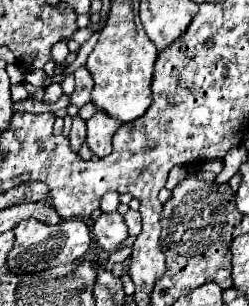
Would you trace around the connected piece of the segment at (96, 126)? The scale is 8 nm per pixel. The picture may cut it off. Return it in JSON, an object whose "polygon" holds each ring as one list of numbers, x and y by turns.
{"polygon":[[97,111,91,119,87,119,87,145,97,157,111,153,111,137,119,125,121,121,109,117,105,111]]}

